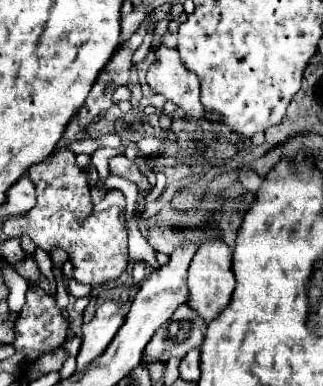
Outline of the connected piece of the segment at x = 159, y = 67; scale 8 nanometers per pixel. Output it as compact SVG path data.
M160 46L156 50L156 62L148 70L146 80L156 94L162 94L166 100L182 108L188 120L204 118L204 110L200 104L198 78L194 78L194 74L190 74L182 66L176 50Z

